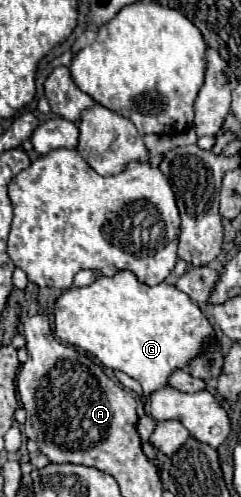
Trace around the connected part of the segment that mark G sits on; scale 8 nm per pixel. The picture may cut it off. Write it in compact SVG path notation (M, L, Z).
M117 271L111 277L99 275L87 287L71 287L63 291L61 297L55 301L53 315L55 335L63 343L95 355L103 363L103 367L123 371L129 377L137 379L145 395L163 387L171 371L187 367L189 359L193 359L193 355L197 355L197 351L201 351L201 347L215 335L215 329L205 317L205 313L183 291L165 281L155 287L149 287L141 283L131 271Z

